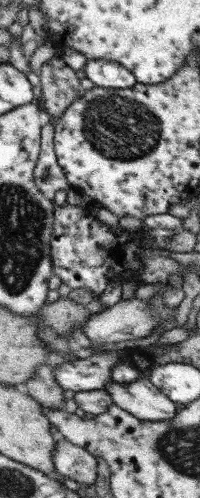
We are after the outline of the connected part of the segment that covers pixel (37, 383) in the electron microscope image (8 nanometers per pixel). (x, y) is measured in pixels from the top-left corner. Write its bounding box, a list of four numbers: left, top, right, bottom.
[23,363,64,411]

